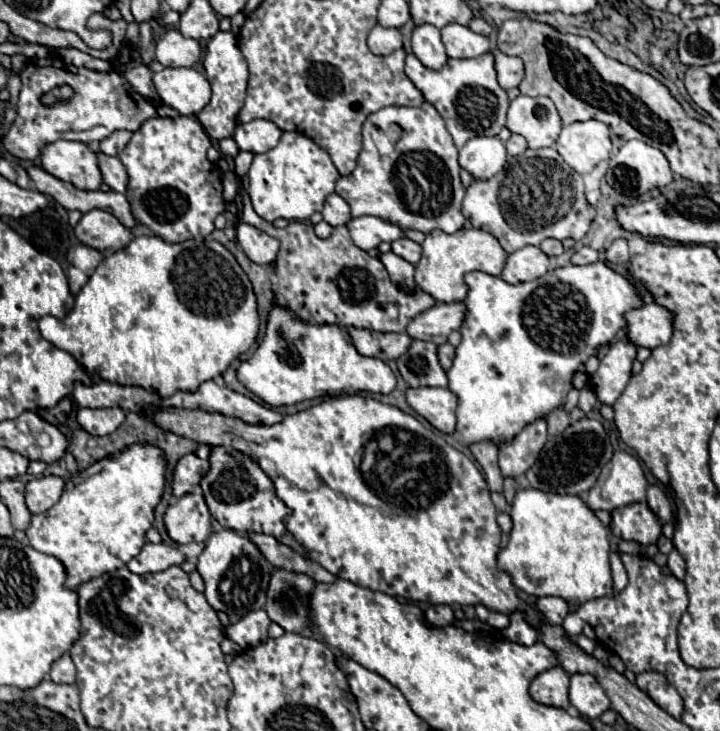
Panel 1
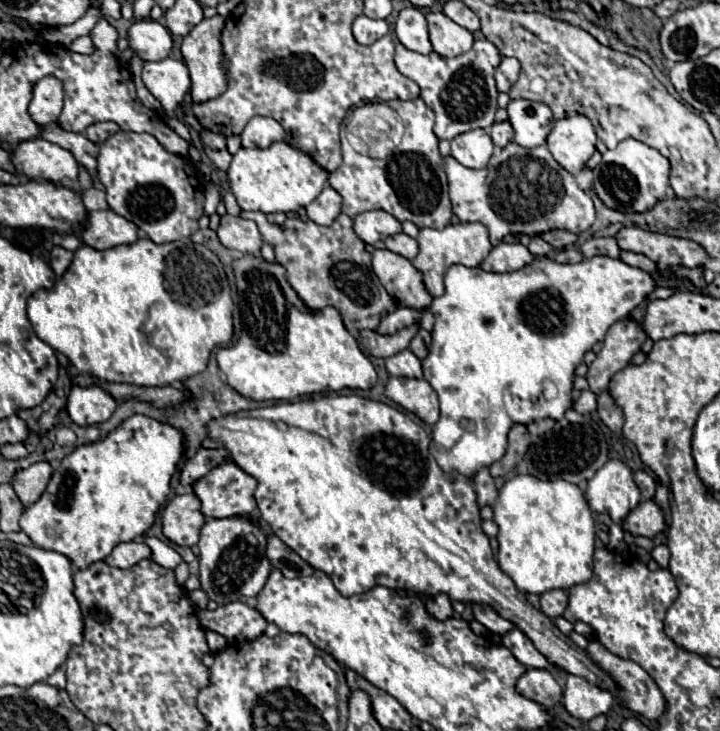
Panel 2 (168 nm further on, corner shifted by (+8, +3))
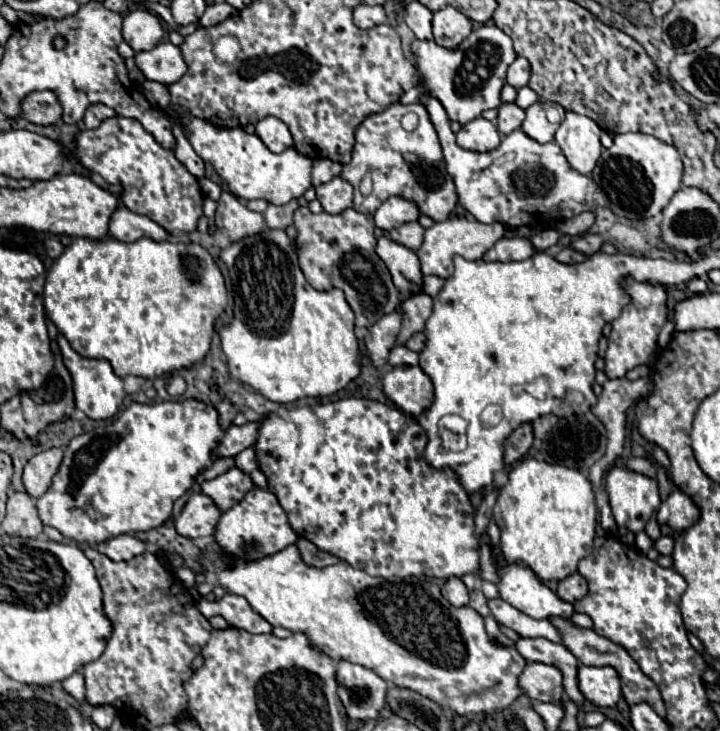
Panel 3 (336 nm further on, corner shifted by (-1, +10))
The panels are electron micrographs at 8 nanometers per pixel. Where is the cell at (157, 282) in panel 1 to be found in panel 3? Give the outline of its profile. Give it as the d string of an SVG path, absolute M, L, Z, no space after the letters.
M77 237L63 251L63 255L59 259L55 259L55 263L51 265L51 269L47 273L47 281L45 281L43 305L45 305L47 317L59 329L59 333L65 335L65 339L71 343L71 347L77 353L81 353L81 357L101 357L101 359L109 361L113 365L113 371L119 377L137 375L137 377L145 377L145 379L155 379L155 377L163 377L163 375L169 375L173 371L179 371L183 367L191 367L195 363L201 363L205 359L205 355L211 349L211 337L215 333L215 321L227 309L227 289L225 289L225 279L223 279L221 269L217 267L211 253L207 249L203 249L201 245L153 241L149 237L143 237L135 243L123 243L123 241L117 241L113 237L105 237L105 239L99 239L99 241L87 239L87 237Z

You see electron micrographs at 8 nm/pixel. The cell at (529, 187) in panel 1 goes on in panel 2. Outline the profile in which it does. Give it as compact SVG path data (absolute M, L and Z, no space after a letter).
M516 142L496 148L490 164L482 170L466 168L452 156L444 158L452 212L460 222L480 222L488 228L492 246L508 234L538 234L554 228L582 234L594 222L592 198L576 184L570 172L564 172L546 146L526 150Z

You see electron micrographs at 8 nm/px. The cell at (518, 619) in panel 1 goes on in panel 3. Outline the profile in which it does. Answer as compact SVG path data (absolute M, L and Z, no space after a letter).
M519 637L515 647L527 661L539 661L557 667L563 673L563 687L569 699L573 699L575 703L585 701L577 687L577 659L565 645L553 643L545 637Z

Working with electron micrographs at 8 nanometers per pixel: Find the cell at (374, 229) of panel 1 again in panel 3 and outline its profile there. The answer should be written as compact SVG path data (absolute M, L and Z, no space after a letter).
M391 197L375 211L373 217L375 217L375 225L379 229L391 231L395 227L401 227L403 223L417 221L419 215L421 213L419 213L415 203L411 203L407 199L401 199L401 197Z

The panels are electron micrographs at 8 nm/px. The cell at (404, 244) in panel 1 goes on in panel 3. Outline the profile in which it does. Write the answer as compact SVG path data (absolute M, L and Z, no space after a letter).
M413 221L413 223L405 223L397 229L393 229L391 239L405 245L405 247L409 247L409 249L413 249L413 251L417 251L421 247L423 233L425 233L425 229L417 221Z

